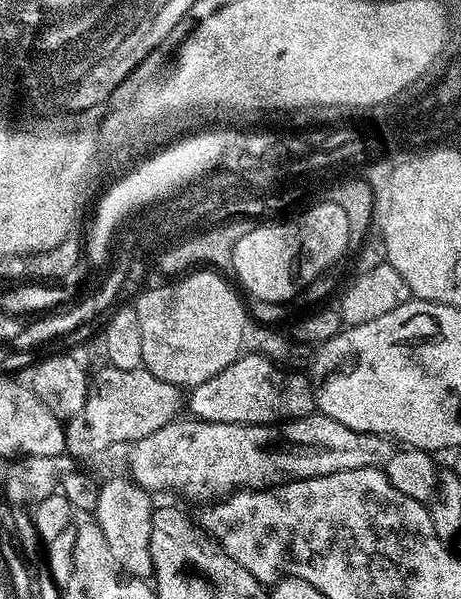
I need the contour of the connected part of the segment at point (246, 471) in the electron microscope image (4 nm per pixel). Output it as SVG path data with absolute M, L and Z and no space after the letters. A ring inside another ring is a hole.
M319 411L309 417L271 425L187 420L171 421L166 427L154 431L154 435L146 435L127 446L128 461L132 464L131 476L142 488L149 491L173 489L176 493L185 493L188 497L197 497L203 503L208 503L243 487L249 490L263 489L302 477L325 477L338 471L384 469L398 452L391 437L384 437L381 433L359 433L346 427L346 423L338 423L338 419L330 419Z

